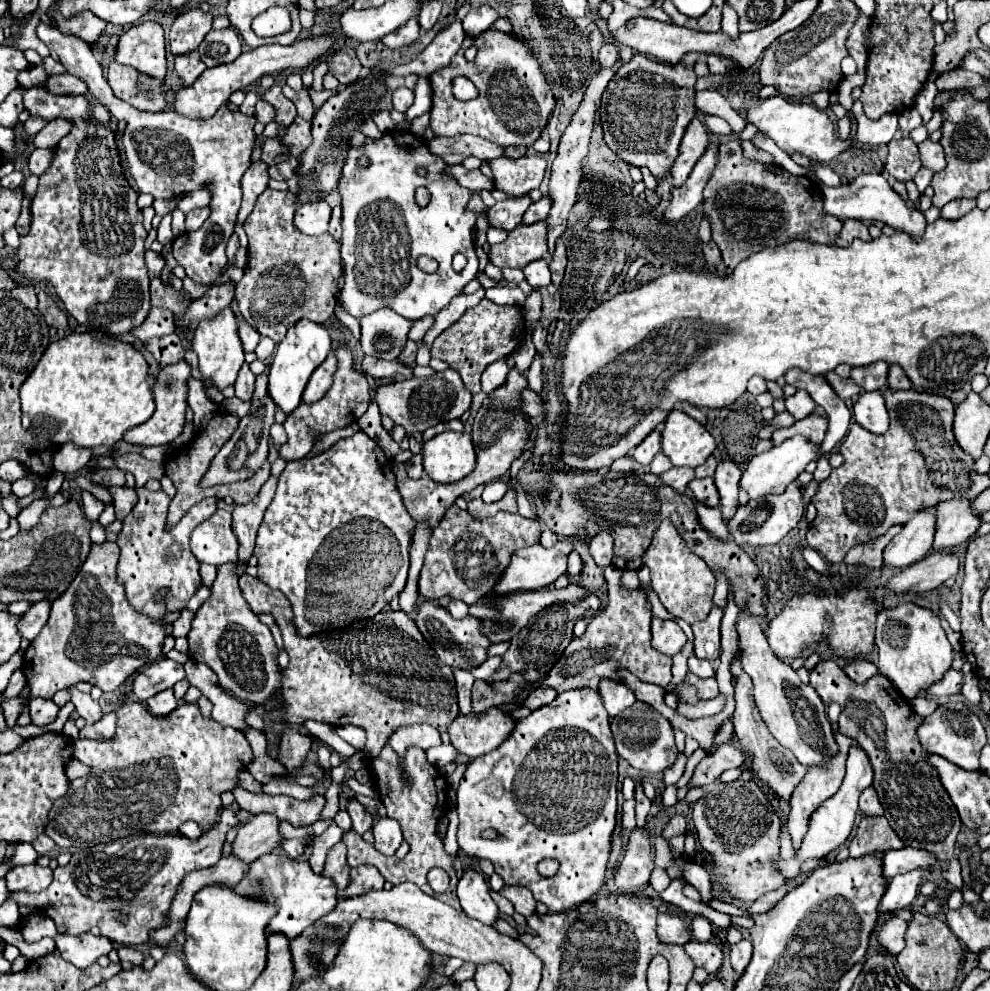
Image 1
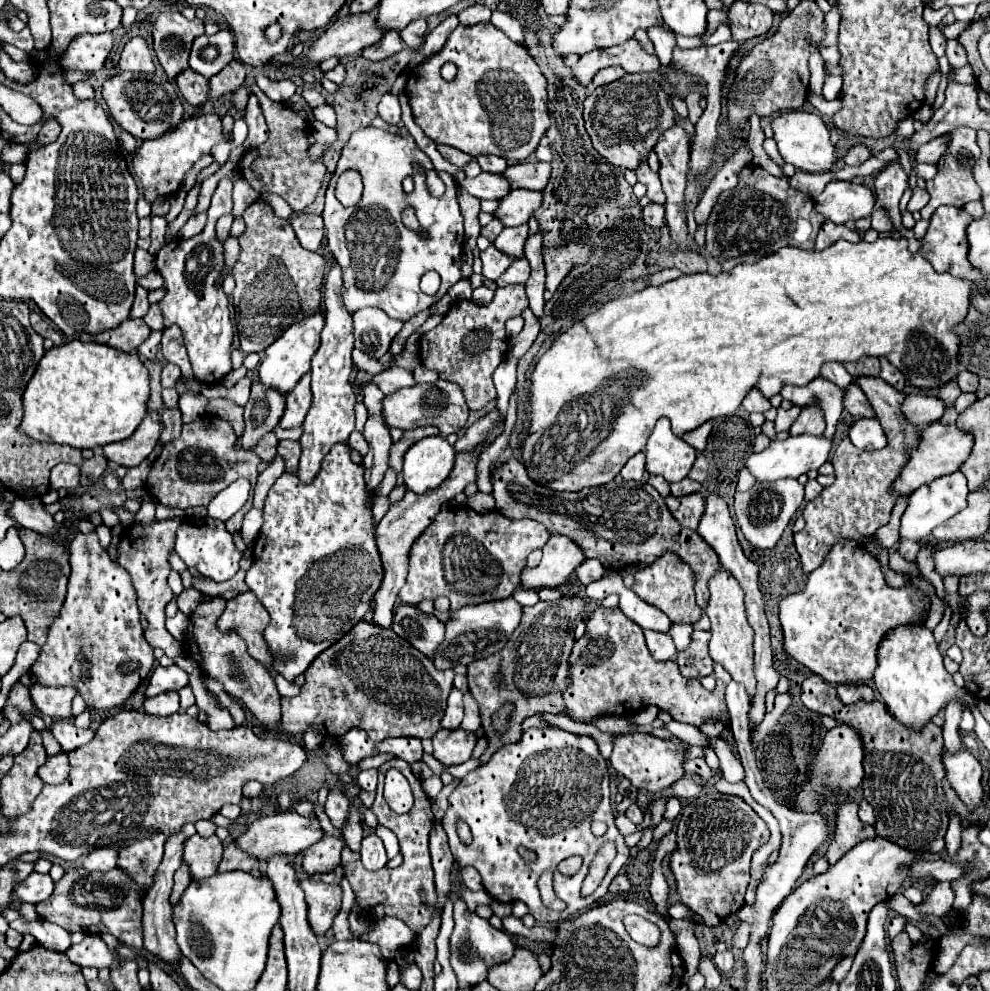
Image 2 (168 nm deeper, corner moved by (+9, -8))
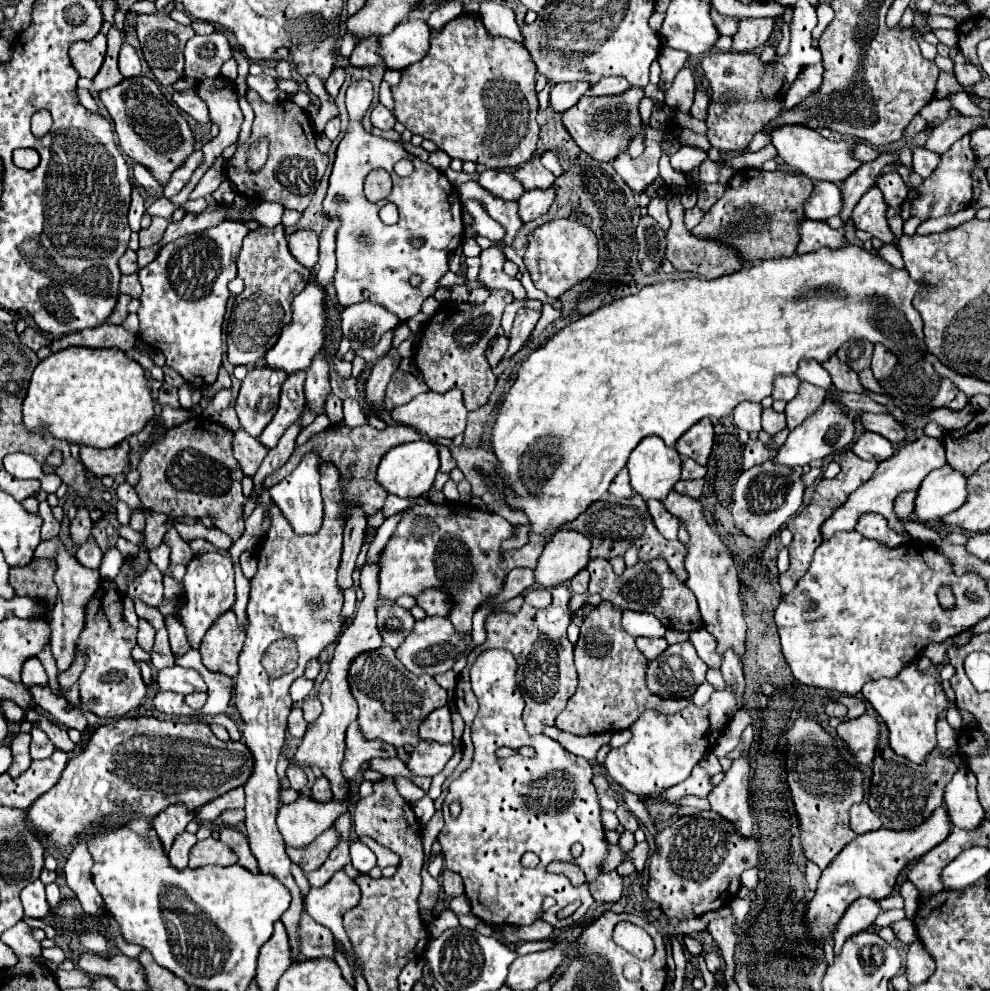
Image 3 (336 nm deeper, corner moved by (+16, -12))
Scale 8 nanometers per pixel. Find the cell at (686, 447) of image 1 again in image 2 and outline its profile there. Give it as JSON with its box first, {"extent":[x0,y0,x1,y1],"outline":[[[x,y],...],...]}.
{"extent":[643,419,695,483],"outline":[[[667,419],[657,421],[643,453],[645,471],[649,475],[661,475],[669,483],[685,479],[695,461],[695,449],[673,435]]]}

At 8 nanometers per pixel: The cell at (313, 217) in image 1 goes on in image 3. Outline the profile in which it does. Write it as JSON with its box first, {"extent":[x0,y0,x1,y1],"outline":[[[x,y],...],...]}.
{"extent":[288,229,318,269],"outline":[[[300,229],[288,235],[290,253],[308,269],[316,265],[318,259],[318,235],[310,229]]]}

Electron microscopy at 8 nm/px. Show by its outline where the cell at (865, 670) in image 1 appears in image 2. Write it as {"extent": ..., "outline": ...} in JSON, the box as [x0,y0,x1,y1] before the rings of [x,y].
{"extent":[837,685,875,705],"outline":[[[837,685],[837,693],[839,693],[839,699],[845,705],[855,703],[855,701],[871,703],[875,699],[873,697],[873,689],[867,687],[867,685]]]}

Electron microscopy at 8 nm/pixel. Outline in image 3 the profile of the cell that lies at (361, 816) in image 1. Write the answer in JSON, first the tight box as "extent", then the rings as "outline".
{"extent":[312,777,332,803],"outline":[[[318,777],[316,783],[312,785],[312,799],[318,803],[328,803],[332,799],[332,791],[330,791],[330,783],[326,777]]]}

